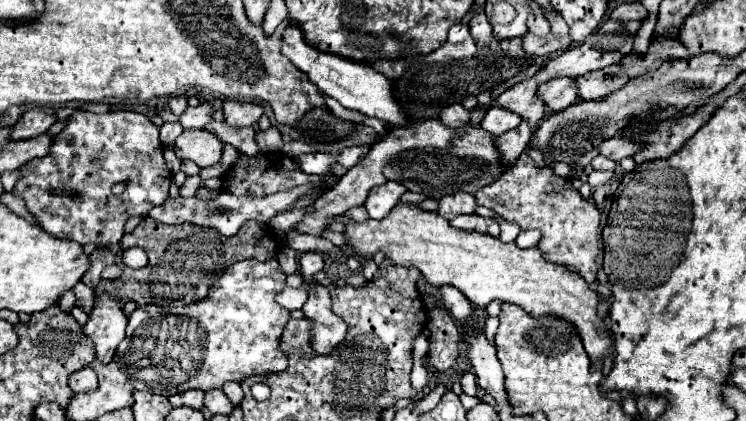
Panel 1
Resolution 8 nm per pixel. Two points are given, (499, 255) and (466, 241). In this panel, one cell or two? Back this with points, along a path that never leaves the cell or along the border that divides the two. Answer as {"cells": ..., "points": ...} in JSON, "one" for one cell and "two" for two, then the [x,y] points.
{"cells":"one","points":[[485,247]]}

